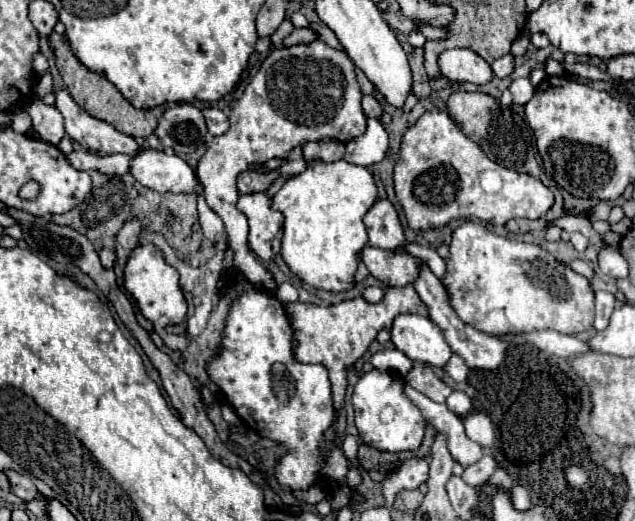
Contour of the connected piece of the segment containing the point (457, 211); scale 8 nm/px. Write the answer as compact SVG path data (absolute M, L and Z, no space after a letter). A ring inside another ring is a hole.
M426 111L406 131L398 161L394 167L394 189L396 189L396 199L400 201L400 205L406 213L408 227L414 231L438 229L438 227L448 225L450 221L472 219L472 217L476 217L484 223L492 223L492 225L504 225L508 219L516 219L516 217L540 219L554 205L554 195L546 185L542 185L538 179L534 179L526 173L502 167L502 165L486 159L486 155L478 147L478 143L468 139L462 133L462 129L444 111L436 111L436 113Z

